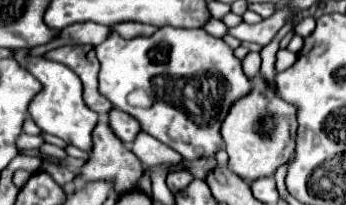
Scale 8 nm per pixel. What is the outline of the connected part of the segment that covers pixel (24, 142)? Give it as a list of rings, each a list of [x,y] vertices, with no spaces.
[[[22,133],[18,137],[18,149],[36,149],[36,147],[42,147],[44,145],[44,139],[40,135],[26,135]]]

